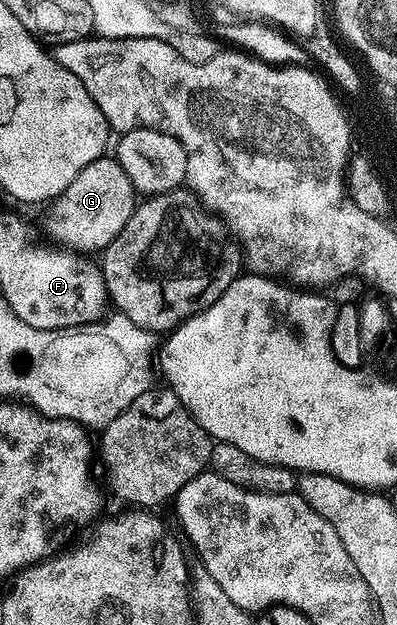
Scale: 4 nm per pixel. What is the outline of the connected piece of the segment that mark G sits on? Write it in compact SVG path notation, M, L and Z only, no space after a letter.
M102 157L91 161L91 165L87 165L87 169L83 169L79 173L79 177L75 177L75 181L71 181L71 185L67 185L65 192L52 200L53 212L49 215L49 231L57 238L54 240L67 249L78 253L93 253L89 251L101 253L104 252L108 243L115 241L115 237L119 237L119 233L123 233L123 225L127 225L127 221L131 221L131 213L136 209L138 202L139 192L133 186L131 177L127 177L127 173L123 173L123 165L119 165L116 158Z

